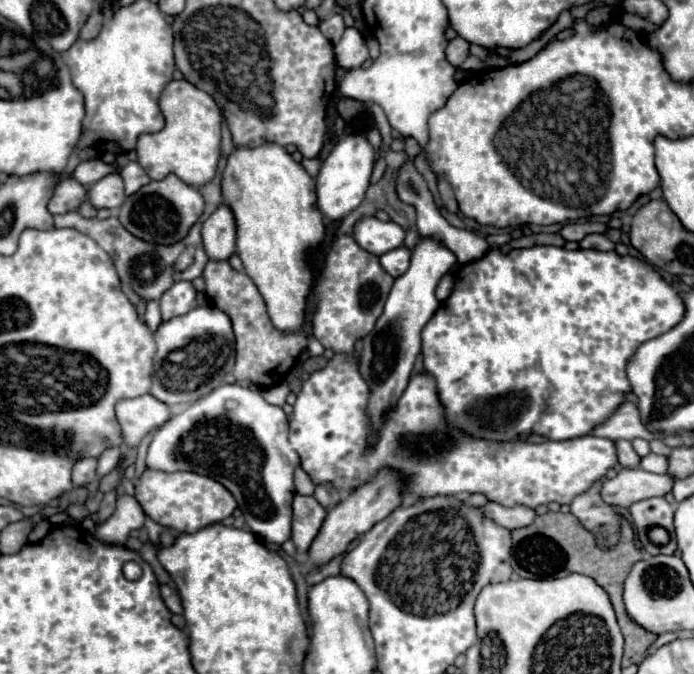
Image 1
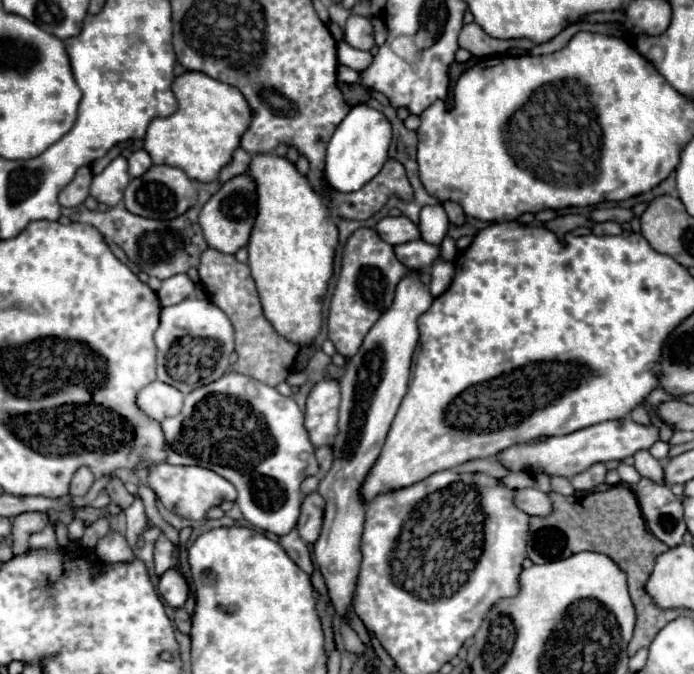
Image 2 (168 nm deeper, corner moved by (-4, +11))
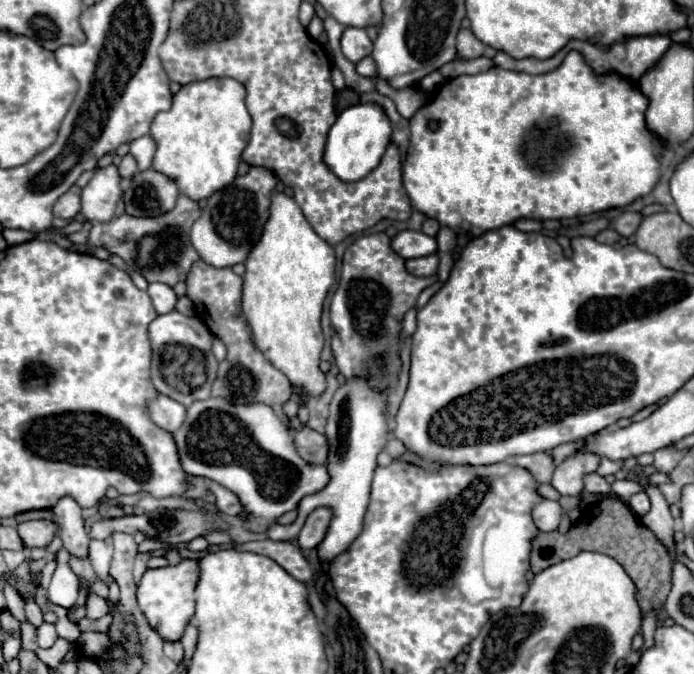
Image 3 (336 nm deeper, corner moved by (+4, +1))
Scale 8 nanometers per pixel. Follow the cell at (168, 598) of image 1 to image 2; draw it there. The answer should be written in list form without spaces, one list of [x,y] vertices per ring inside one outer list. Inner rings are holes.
[[[172,567],[172,569],[168,569],[168,571],[164,571],[160,575],[158,593],[164,597],[164,601],[172,609],[182,609],[184,603],[186,603],[186,599],[188,599],[188,583],[182,577],[182,573]]]

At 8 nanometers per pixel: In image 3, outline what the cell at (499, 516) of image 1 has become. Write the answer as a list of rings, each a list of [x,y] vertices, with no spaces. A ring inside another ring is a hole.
[[[544,499],[532,509],[532,521],[534,521],[534,525],[540,531],[554,531],[554,529],[558,529],[560,515],[562,515],[562,507],[558,505],[558,501]]]

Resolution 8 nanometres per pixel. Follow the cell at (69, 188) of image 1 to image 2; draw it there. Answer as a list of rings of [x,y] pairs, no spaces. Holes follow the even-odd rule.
[[[80,167],[76,177],[60,191],[60,205],[62,207],[78,207],[84,203],[84,199],[88,197],[88,187],[92,181],[92,173],[90,167]]]

